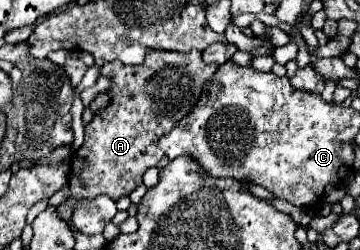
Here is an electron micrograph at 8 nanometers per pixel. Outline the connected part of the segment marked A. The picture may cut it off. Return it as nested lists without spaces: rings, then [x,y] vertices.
[[[147,50],[147,56],[141,64],[137,66],[127,66],[119,60],[107,62],[101,68],[101,76],[111,80],[111,86],[107,94],[111,96],[111,102],[107,108],[99,110],[89,124],[85,124],[85,142],[83,146],[75,152],[71,158],[71,174],[69,174],[69,188],[71,196],[57,206],[57,214],[61,220],[65,220],[71,228],[71,216],[75,210],[75,204],[79,200],[87,198],[97,198],[107,194],[111,200],[117,200],[123,194],[131,194],[137,184],[141,184],[143,174],[147,168],[155,166],[165,154],[157,146],[159,138],[171,132],[177,122],[187,118],[195,104],[199,102],[203,94],[203,86],[213,78],[217,66],[207,66],[201,60],[199,50],[191,50],[189,54],[179,54],[179,52],[163,52],[163,50]]]

